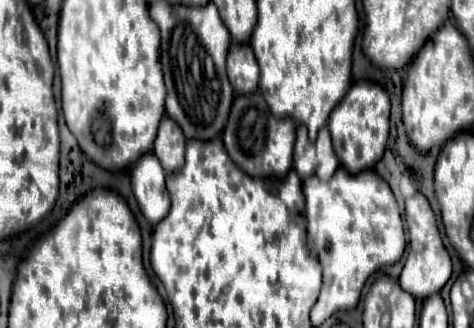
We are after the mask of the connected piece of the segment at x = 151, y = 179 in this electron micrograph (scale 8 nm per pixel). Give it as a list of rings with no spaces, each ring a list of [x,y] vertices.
[[[146,152],[132,166],[132,190],[150,224],[158,224],[168,214],[168,190],[164,188],[166,172],[154,152]]]

